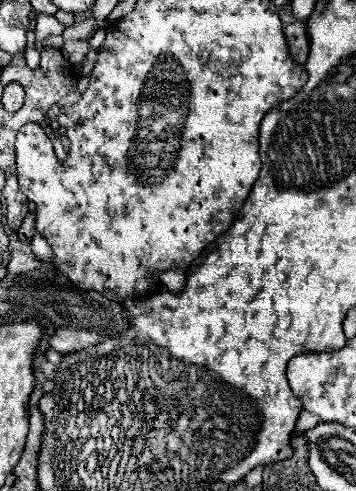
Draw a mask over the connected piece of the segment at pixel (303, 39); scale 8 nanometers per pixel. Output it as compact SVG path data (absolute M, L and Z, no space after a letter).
M293 23L293 25L285 27L285 37L289 39L289 47L291 47L295 61L299 61L299 63L307 61L307 55L309 55L307 25L305 23Z

